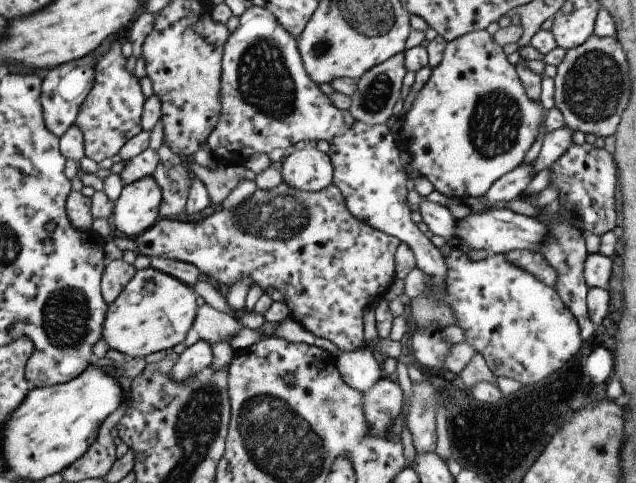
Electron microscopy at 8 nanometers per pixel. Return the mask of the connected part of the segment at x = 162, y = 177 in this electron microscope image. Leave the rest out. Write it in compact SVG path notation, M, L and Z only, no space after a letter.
M164 142L160 144L157 153L163 158L158 162L151 177L160 188L158 214L161 218L174 218L184 213L189 186L188 172L178 156L171 154Z

